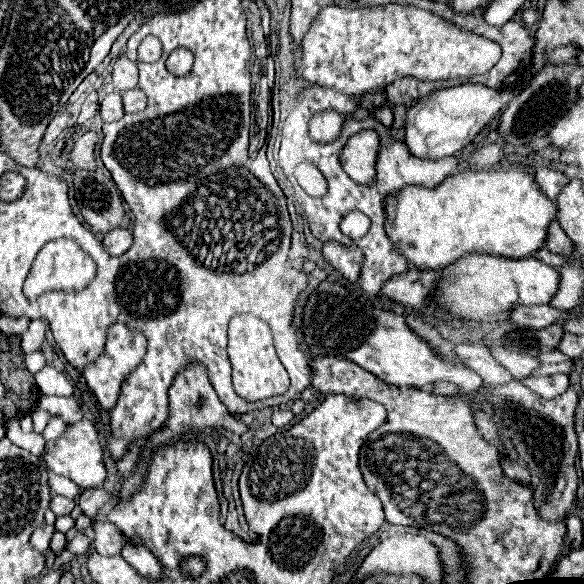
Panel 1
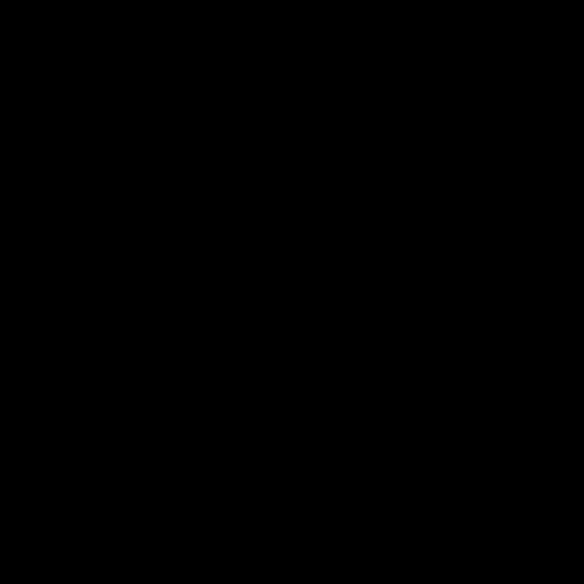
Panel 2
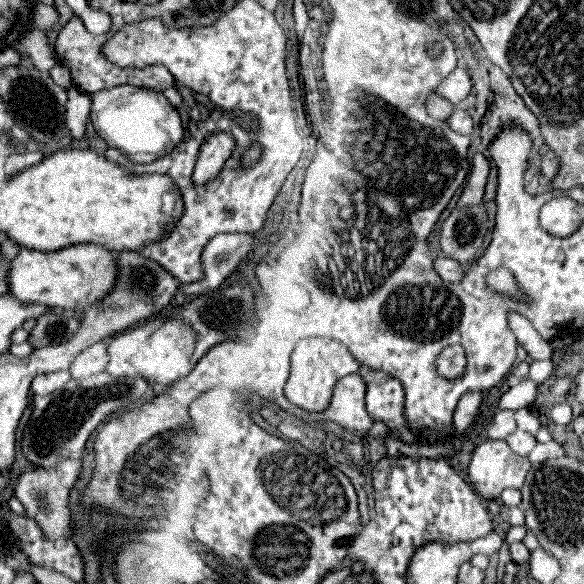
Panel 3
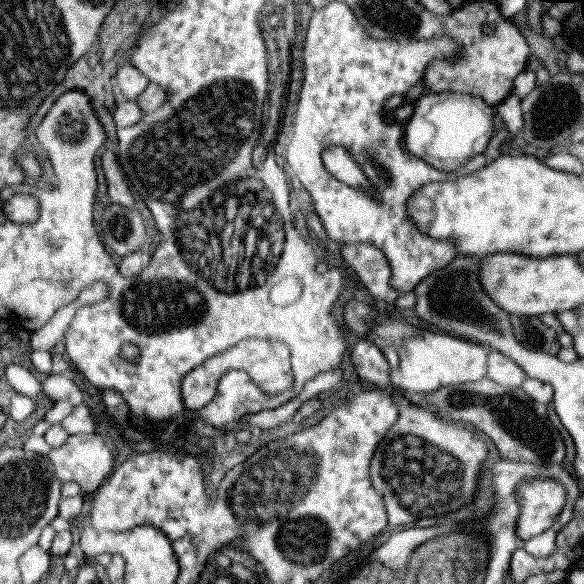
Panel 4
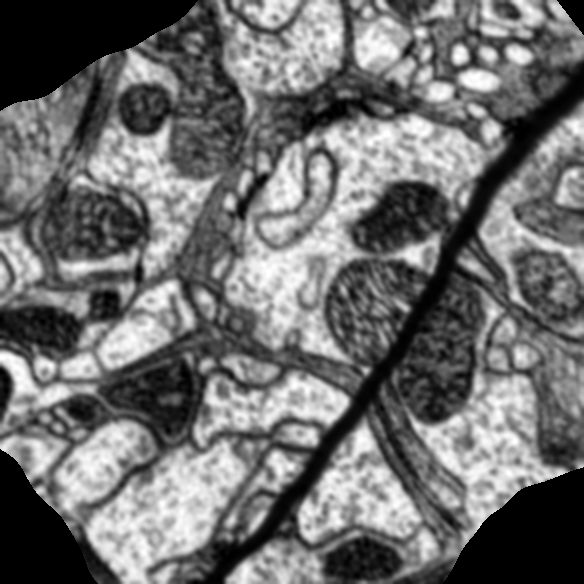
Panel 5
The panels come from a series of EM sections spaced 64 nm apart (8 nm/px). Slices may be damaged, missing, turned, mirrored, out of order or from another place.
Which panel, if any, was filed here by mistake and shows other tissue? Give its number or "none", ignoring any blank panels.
none

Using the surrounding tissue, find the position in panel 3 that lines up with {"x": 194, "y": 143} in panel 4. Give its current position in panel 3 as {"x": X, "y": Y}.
{"x": 386, "y": 150}

